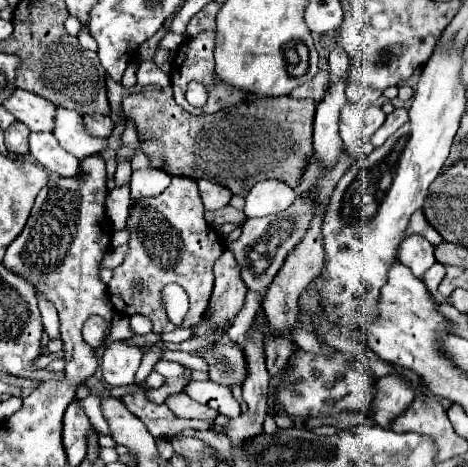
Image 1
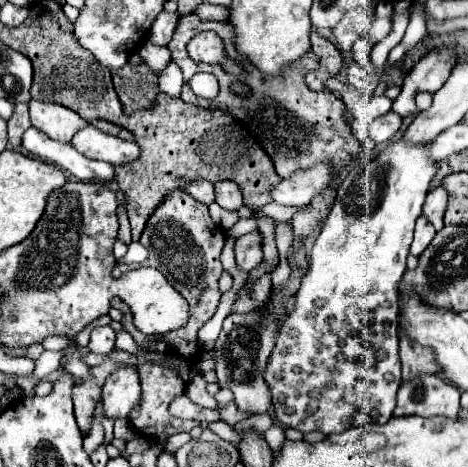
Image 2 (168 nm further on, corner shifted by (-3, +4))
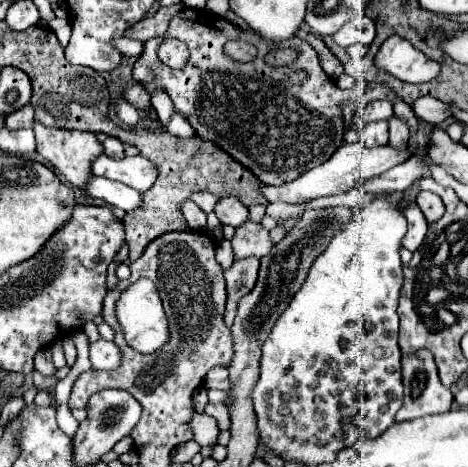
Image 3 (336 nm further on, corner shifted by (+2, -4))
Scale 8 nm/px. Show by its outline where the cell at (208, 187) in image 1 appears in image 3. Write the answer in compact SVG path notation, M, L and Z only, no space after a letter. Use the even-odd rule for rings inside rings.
M221 198L215 206L215 214L223 226L241 226L249 220L249 210L237 198Z

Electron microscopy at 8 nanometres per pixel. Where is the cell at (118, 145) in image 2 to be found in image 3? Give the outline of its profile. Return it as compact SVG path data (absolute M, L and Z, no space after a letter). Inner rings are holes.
M101 154L93 162L93 174L127 184L139 192L147 192L159 176L157 166L151 164L151 160L143 158L141 154L133 156L133 158L125 158L125 160L113 160L113 158Z

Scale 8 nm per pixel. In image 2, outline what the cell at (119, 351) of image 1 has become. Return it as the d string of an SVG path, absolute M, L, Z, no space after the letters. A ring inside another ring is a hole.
M122 366L108 376L102 386L102 404L104 412L110 418L128 418L128 412L138 404L140 398L140 380L138 372L130 366Z

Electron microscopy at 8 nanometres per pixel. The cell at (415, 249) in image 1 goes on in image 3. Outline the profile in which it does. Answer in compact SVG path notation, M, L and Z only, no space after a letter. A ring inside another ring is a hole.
M417 204L405 206L405 218L407 218L409 228L407 228L407 234L405 234L405 238L403 238L401 244L407 250L415 252L421 246L421 242L423 242L423 238L427 234L427 220L425 220L423 212L417 208Z

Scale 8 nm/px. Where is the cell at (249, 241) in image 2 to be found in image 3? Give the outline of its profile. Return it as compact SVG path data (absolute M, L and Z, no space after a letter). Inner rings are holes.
M247 220L243 226L235 228L231 242L233 242L235 258L247 258L247 256L263 258L273 248L269 230L265 230L263 224L257 224L251 220Z

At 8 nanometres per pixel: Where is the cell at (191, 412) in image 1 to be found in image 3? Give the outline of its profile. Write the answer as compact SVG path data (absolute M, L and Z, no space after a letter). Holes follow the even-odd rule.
M195 414L191 428L193 428L193 434L195 434L195 442L199 446L215 446L217 444L219 428L217 428L215 418L211 418L207 414Z

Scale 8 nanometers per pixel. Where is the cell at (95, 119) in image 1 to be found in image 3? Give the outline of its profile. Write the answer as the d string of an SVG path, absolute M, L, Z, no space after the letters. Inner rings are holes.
M97 134L97 140L105 146L105 154L113 158L125 158L125 156L137 156L139 150L131 144L121 142L119 138L113 138L109 134Z

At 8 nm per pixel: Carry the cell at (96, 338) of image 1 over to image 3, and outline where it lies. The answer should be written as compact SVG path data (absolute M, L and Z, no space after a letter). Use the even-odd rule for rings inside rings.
M99 338L91 344L91 364L95 370L115 370L121 364L121 350L115 342Z

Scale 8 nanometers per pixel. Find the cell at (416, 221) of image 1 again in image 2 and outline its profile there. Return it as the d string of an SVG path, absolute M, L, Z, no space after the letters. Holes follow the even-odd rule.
M438 186L428 192L424 210L422 210L422 216L426 216L426 220L436 228L436 232L440 232L444 228L444 222L442 222L444 210L446 210L446 190Z

